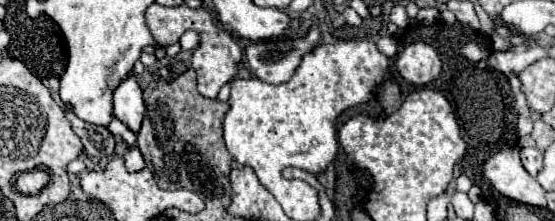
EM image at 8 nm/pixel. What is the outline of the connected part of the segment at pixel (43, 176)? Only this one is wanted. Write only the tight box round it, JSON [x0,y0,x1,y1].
[16,170,48,194]

